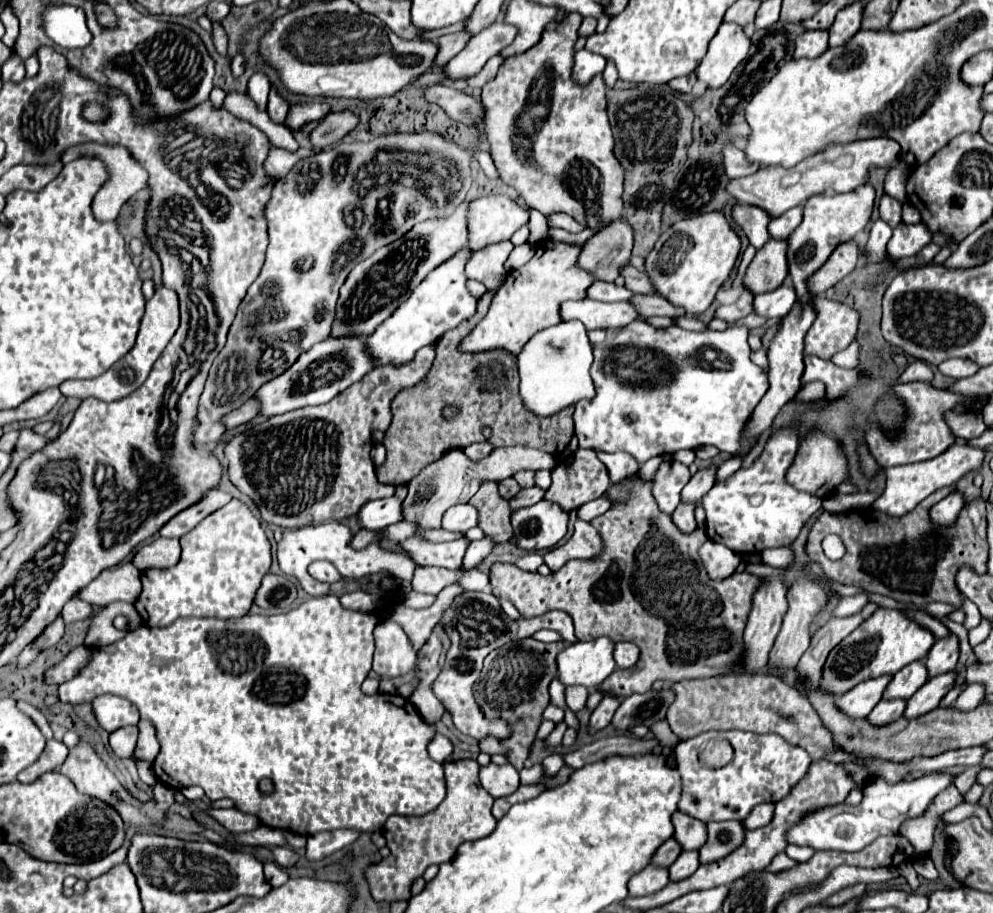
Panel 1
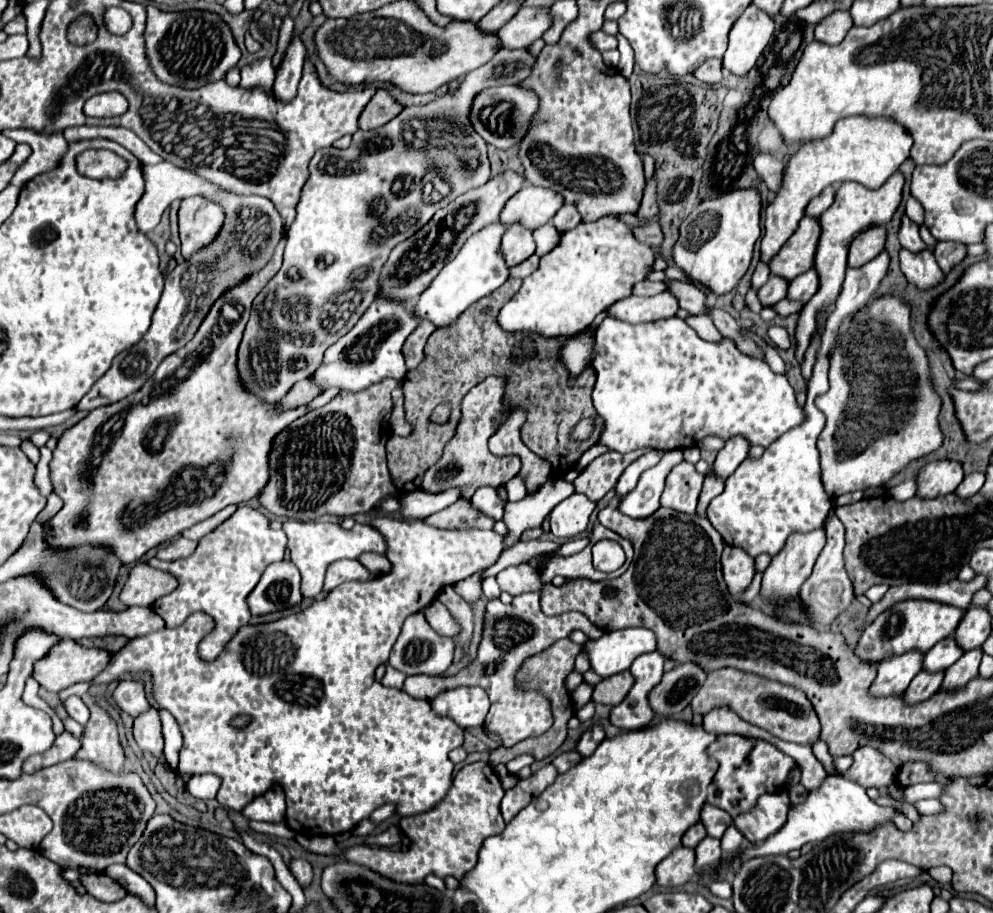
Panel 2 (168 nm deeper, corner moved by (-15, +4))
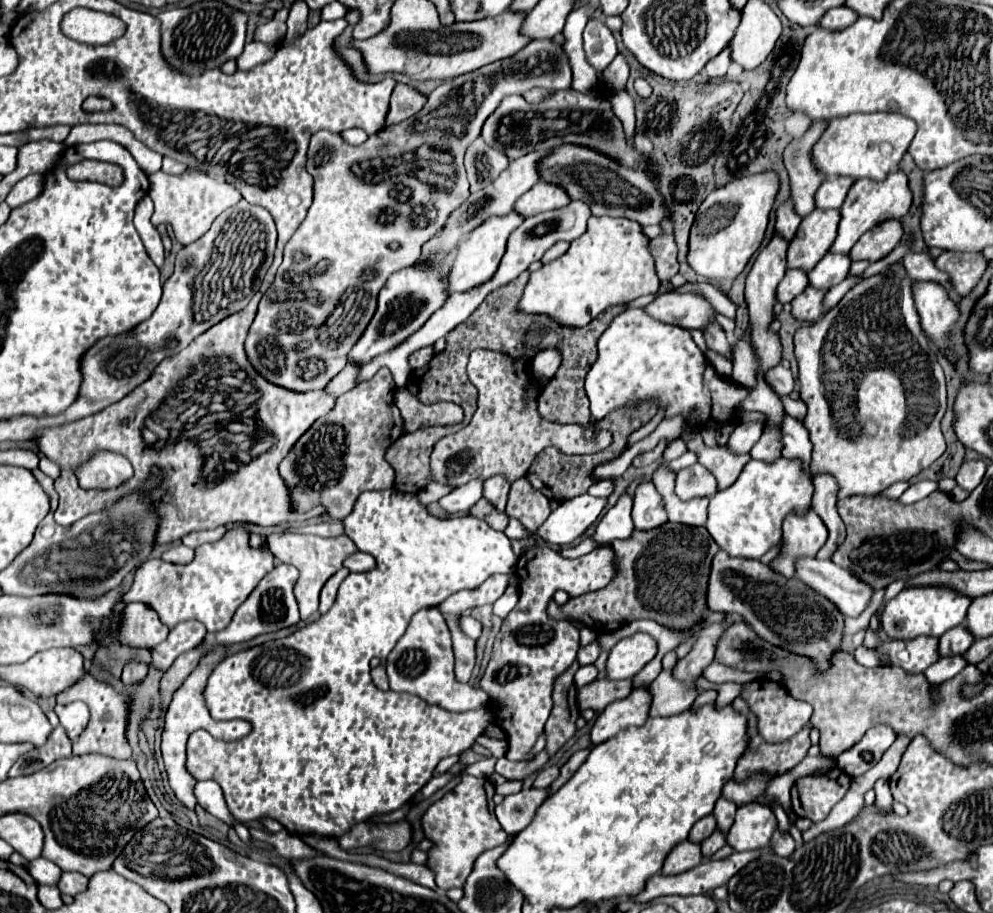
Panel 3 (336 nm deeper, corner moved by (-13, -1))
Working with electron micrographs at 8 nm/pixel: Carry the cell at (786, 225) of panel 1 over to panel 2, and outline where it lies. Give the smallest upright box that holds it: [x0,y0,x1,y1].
[806,186,836,216]

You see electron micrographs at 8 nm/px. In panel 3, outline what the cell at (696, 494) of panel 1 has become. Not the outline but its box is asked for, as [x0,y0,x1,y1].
[726,423,762,455]

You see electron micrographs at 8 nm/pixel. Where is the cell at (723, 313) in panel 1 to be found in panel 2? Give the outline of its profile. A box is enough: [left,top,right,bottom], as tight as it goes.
[758,274,788,306]

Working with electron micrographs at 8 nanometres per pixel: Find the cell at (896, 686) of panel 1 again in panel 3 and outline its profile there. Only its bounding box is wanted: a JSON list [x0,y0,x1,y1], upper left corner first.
[938,625,974,657]

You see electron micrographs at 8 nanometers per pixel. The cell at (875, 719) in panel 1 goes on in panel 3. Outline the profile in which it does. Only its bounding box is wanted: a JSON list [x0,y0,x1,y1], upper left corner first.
[924,655,966,685]

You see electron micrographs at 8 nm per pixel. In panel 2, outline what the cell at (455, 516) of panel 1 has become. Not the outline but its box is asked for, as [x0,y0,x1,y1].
[472,488,504,520]

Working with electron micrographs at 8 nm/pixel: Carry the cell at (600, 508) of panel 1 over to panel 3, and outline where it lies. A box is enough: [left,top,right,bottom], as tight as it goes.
[632,481,668,531]

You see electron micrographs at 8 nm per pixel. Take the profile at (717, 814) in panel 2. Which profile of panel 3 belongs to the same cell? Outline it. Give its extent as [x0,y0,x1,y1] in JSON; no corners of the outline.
[712,797,736,833]

